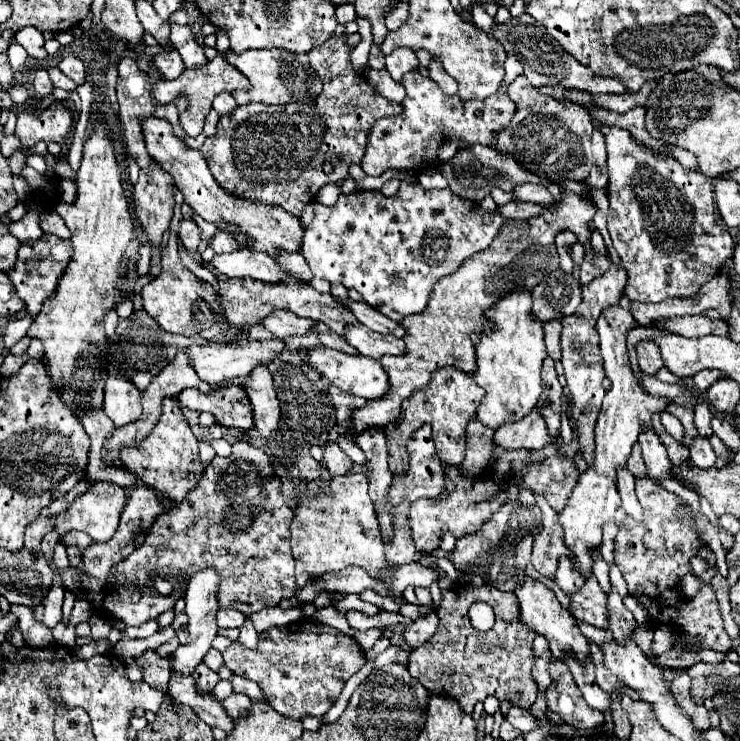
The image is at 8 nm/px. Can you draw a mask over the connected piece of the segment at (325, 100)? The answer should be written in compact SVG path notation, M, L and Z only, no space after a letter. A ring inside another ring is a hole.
M346 34L332 36L326 40L322 46L312 48L308 52L310 66L314 72L322 78L324 88L320 96L310 102L308 106L268 106L268 104L246 104L238 106L230 116L220 116L218 122L218 132L214 136L208 136L204 142L204 158L210 166L212 176L232 194L250 198L250 200L262 200L268 204L280 204L286 208L290 214L300 216L304 204L314 200L316 192L338 180L348 178L348 166L350 164L360 164L364 158L366 150L366 140L368 132L374 126L376 120L394 116L402 112L402 104L390 102L382 98L370 84L368 80L354 70L350 62L352 46L346 42ZM330 160L334 164L332 174L322 172L322 162Z

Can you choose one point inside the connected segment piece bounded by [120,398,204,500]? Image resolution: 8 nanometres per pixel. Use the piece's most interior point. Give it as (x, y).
(167, 459)

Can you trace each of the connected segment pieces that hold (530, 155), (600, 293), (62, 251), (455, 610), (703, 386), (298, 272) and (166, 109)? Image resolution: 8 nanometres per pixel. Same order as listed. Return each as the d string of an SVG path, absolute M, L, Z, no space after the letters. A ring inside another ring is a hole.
M518 76L508 86L508 98L514 100L516 112L508 126L494 134L492 148L502 156L512 156L522 168L534 172L548 182L584 180L592 170L592 122L586 106L574 102L558 102L538 88L526 84L526 76Z
M610 260L610 268L600 278L594 278L590 284L582 286L582 302L576 308L576 312L560 320L562 322L562 338L560 338L562 358L560 358L560 362L564 366L564 376L568 380L568 390L572 394L572 402L574 402L572 416L576 420L578 444L580 444L580 452L582 452L586 464L594 462L594 424L596 424L598 412L602 408L602 398L604 398L602 380L606 378L596 322L598 322L600 312L620 304L620 296L624 294L626 284L628 284L626 268L622 264L616 266Z
M46 234L38 242L30 242L30 244L20 246L18 264L14 266L14 270L8 272L8 278L12 280L18 296L26 302L26 308L32 316L36 316L40 312L44 300L56 292L58 282L62 280L68 264L70 264L70 242L68 240L60 240L56 236Z
M482 584L480 588L472 590L456 586L444 592L442 604L438 608L438 618L438 630L432 640L418 646L408 660L408 670L418 682L422 682L430 692L454 696L466 712L472 712L474 704L486 696L510 700L520 708L534 704L538 694L538 686L532 676L532 642L536 638L536 632L520 620L520 606L512 592L502 594L490 584ZM476 600L482 600L494 608L496 624L488 632L474 630L470 624L468 608Z
M702 370L702 372L696 372L694 376L692 376L692 382L694 382L694 386L698 388L698 390L708 390L718 378L722 378L724 376L724 372L718 372L718 370Z
M302 254L296 256L284 256L282 260L278 260L282 264L282 268L286 268L288 272L294 272L294 276L306 276L306 280L310 280L310 268L306 268L306 260L302 260Z
M158 104L156 110L154 110L154 116L162 118L162 120L168 120L168 122L174 126L174 136L178 136L178 138L184 138L184 136L186 136L186 134L182 132L180 122L178 122L178 112L176 112L174 104Z

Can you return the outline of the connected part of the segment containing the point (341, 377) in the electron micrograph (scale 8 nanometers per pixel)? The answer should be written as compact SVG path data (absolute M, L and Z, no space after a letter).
M310 348L310 364L324 376L328 378L334 386L354 394L362 396L366 400L380 400L390 392L390 382L388 374L382 368L380 362L364 358L364 356L350 356L346 352L338 352L332 348Z

